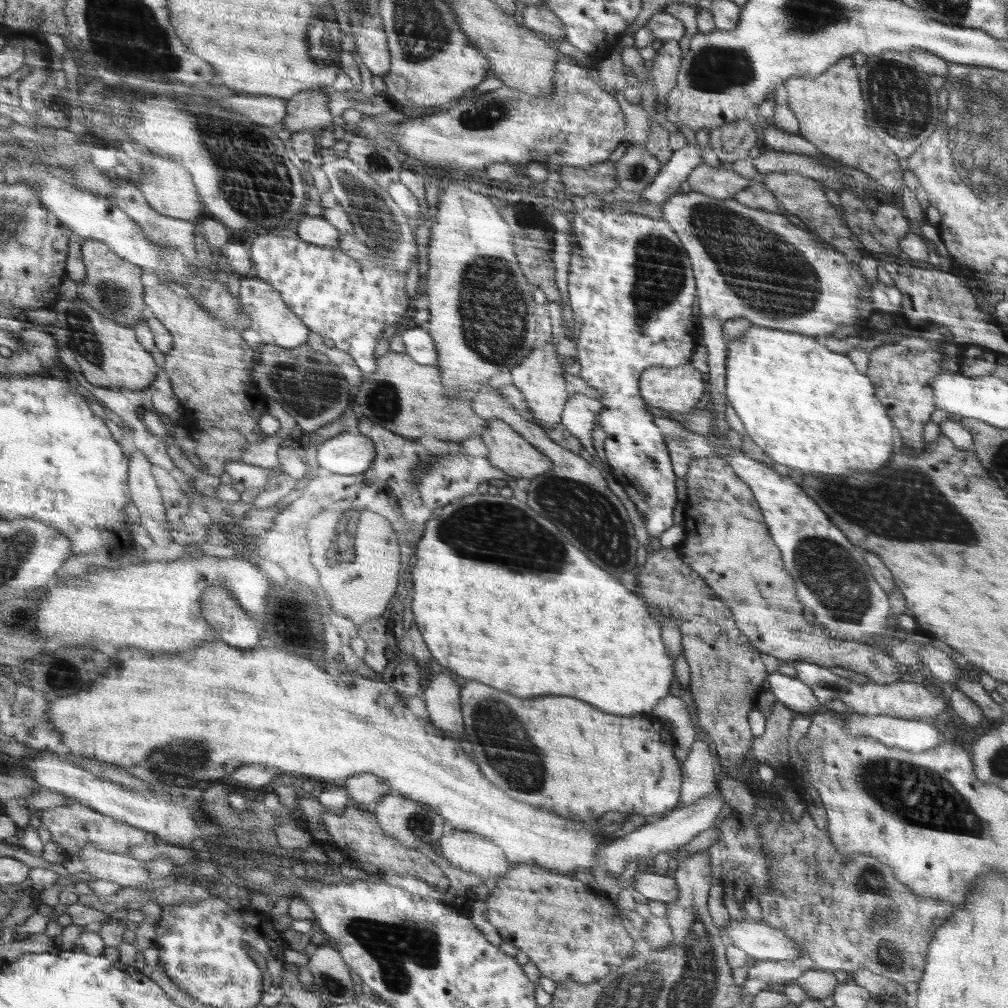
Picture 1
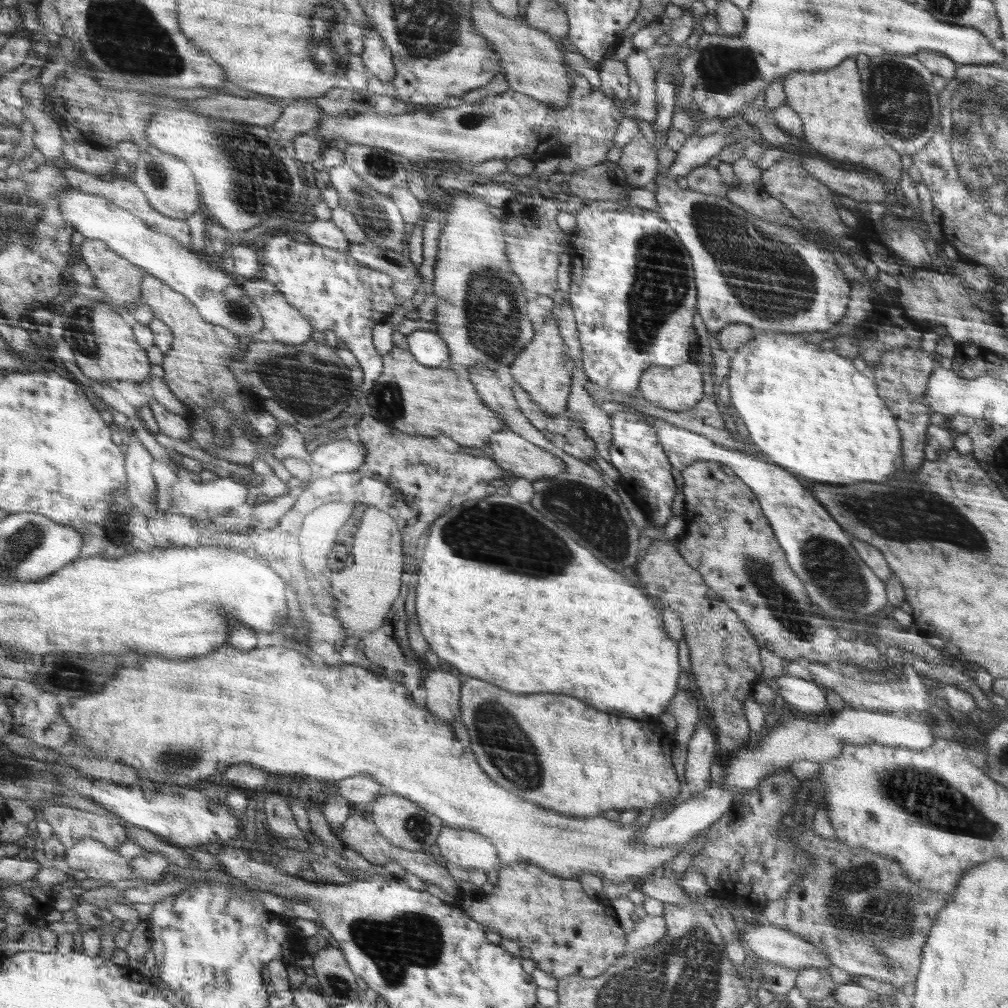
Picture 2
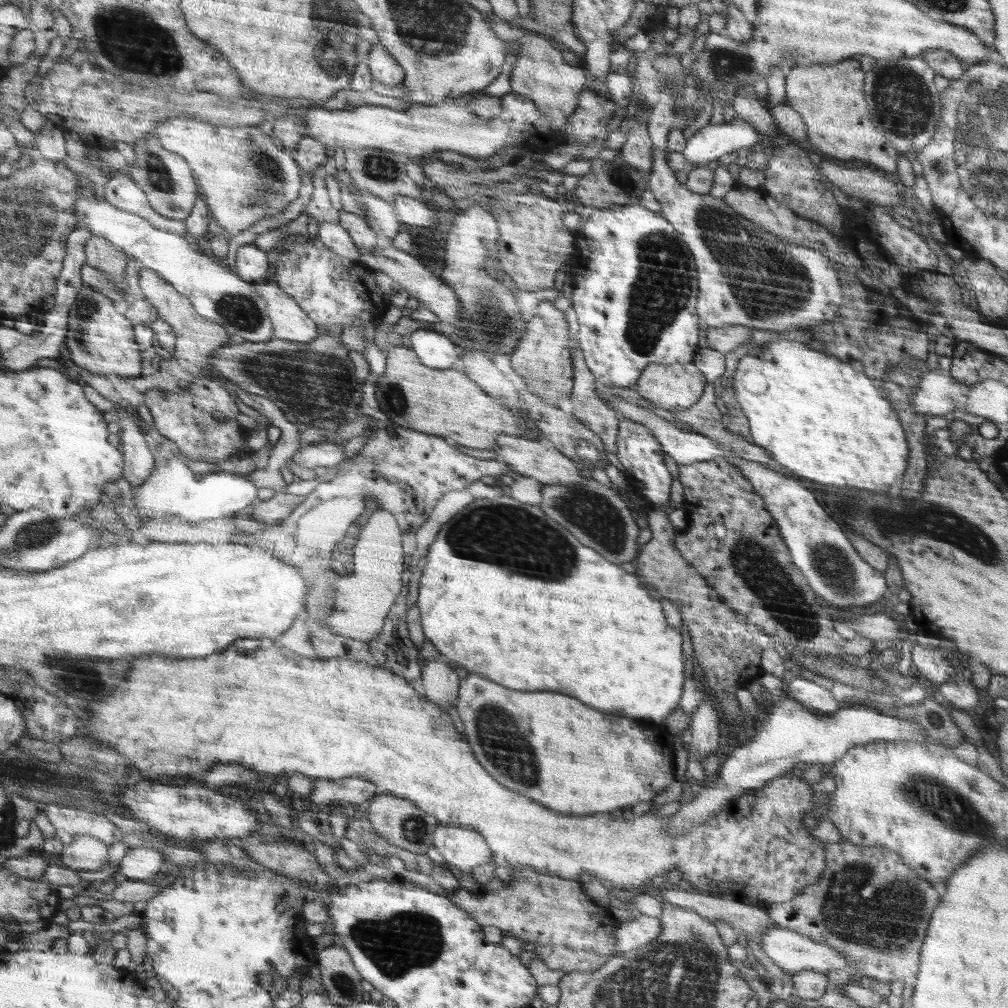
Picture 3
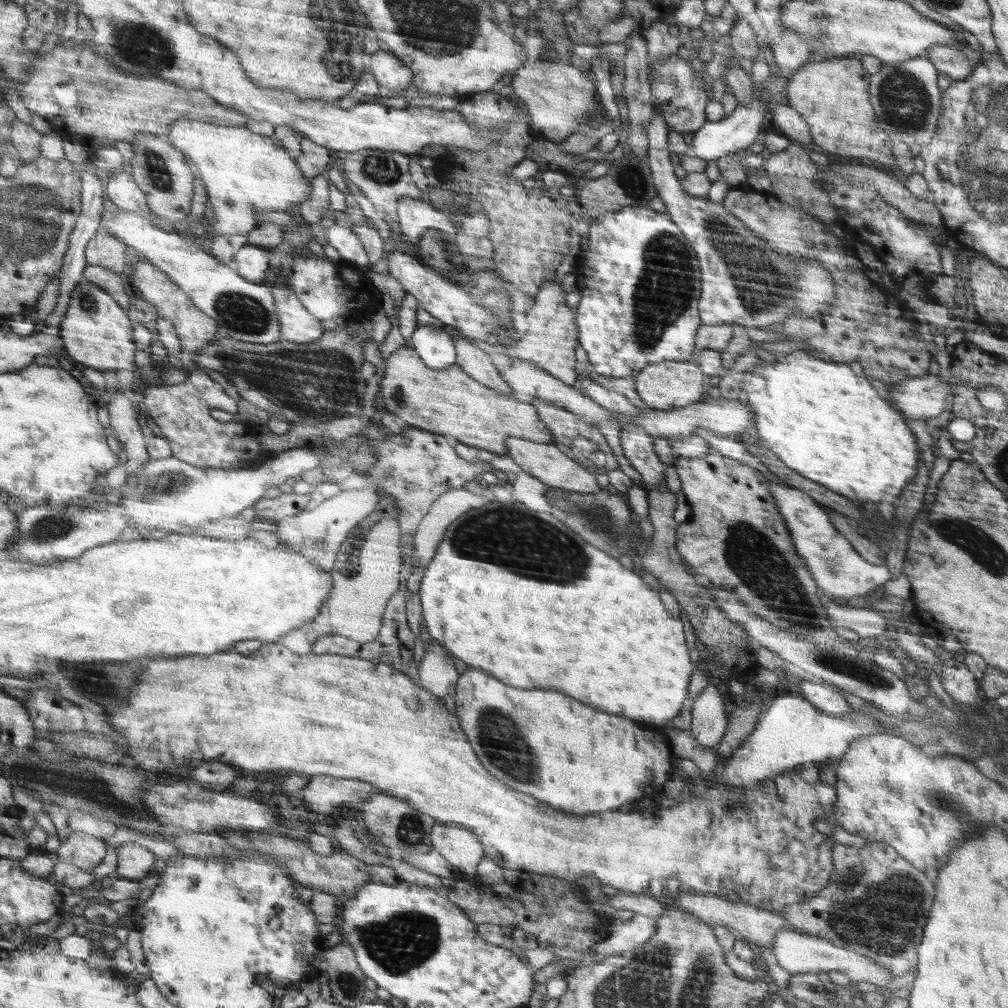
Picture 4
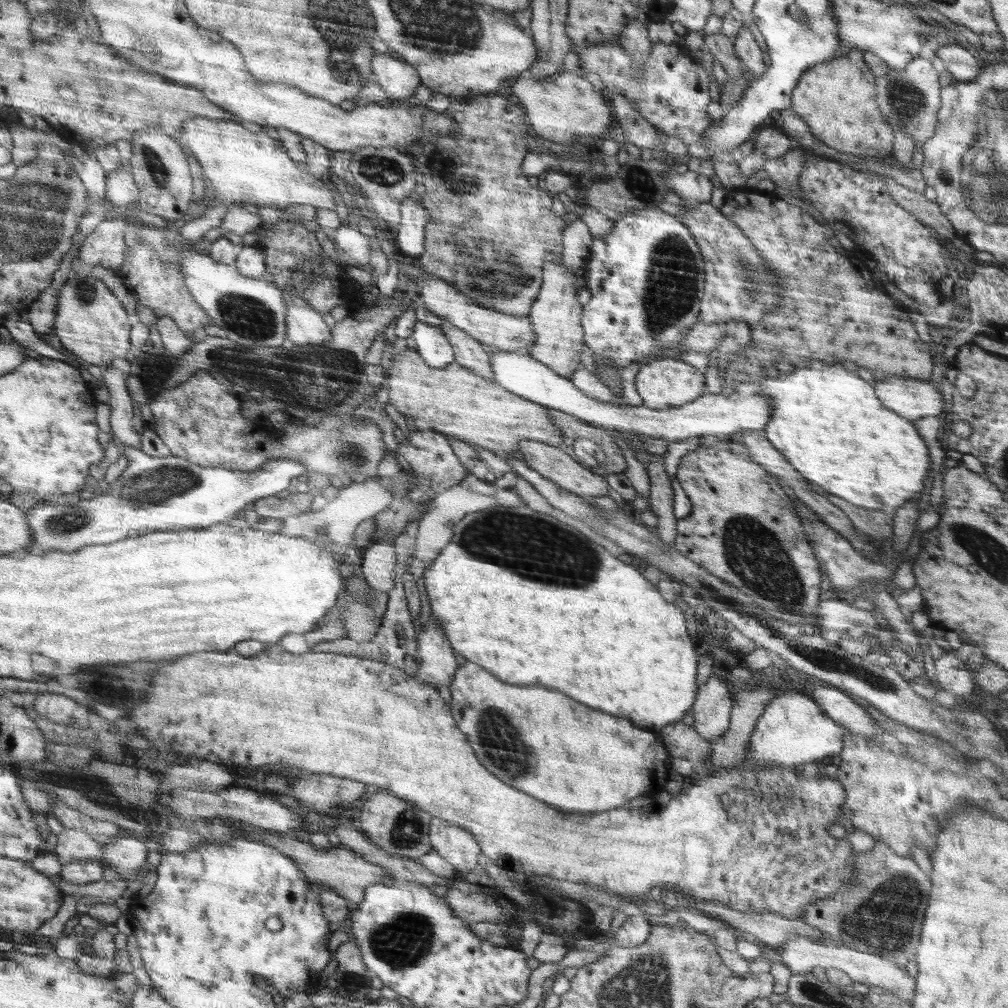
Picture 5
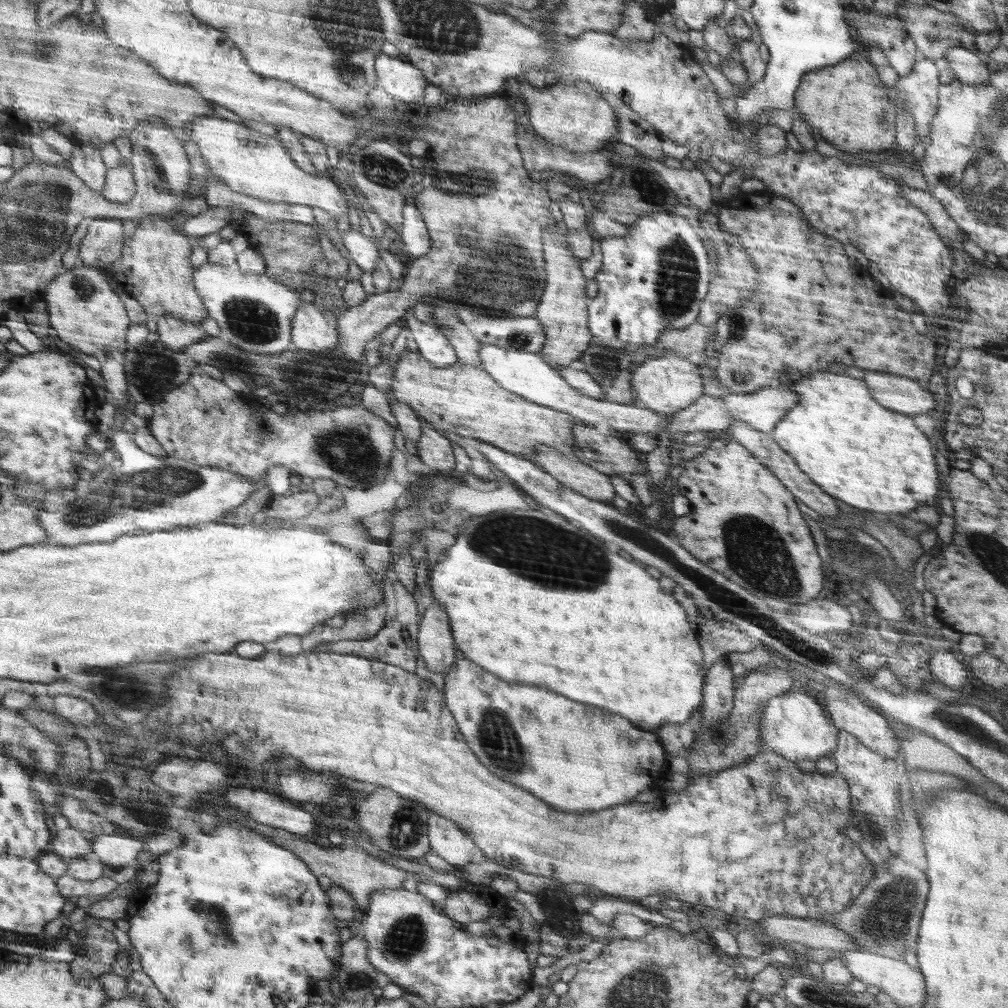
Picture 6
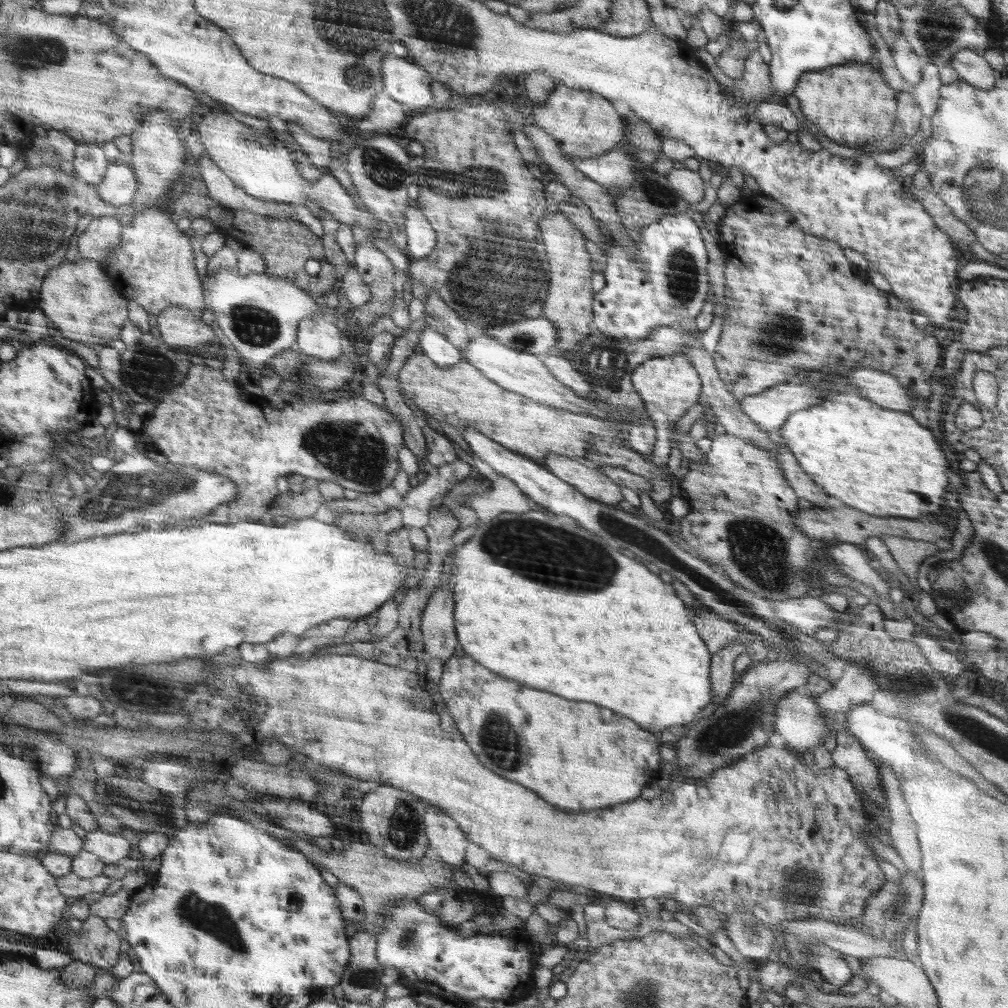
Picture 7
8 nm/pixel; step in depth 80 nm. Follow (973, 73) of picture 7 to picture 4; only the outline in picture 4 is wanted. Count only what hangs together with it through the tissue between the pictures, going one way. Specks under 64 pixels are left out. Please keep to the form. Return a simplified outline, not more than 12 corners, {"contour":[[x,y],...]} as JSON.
{"contour":[[950,45],[927,50],[929,61],[953,81],[964,80],[975,66]]}

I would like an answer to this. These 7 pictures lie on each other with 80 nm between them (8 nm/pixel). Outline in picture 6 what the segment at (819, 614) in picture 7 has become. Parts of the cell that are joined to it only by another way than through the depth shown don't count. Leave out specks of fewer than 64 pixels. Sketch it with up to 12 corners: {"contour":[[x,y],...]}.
{"contour":[[832,599],[786,616],[815,635],[852,628],[846,606]]}

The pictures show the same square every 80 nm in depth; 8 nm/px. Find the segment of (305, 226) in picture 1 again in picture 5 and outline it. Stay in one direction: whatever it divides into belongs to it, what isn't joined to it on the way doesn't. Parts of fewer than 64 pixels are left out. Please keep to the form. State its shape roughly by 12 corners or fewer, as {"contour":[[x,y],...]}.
{"contour":[[340,225],[334,242],[361,266],[370,262],[366,231]]}

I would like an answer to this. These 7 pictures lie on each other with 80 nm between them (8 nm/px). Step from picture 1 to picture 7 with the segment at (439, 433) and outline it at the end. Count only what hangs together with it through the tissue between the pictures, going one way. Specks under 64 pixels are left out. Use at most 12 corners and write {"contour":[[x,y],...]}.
{"contour":[[423,353],[396,377],[435,426],[475,428],[532,459],[585,461],[612,420],[504,390]]}

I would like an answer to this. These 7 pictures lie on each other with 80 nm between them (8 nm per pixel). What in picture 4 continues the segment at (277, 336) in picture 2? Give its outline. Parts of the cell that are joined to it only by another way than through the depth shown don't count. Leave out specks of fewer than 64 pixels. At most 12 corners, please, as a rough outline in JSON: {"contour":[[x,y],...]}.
{"contour":[[286,287],[270,288],[281,340],[319,340],[329,325],[314,319]]}

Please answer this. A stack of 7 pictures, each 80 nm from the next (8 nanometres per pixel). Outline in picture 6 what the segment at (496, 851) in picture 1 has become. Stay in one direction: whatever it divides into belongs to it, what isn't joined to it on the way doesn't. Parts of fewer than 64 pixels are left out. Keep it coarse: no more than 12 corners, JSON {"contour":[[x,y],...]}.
{"contour":[[433,812],[430,848],[460,869],[477,846],[456,823]]}

